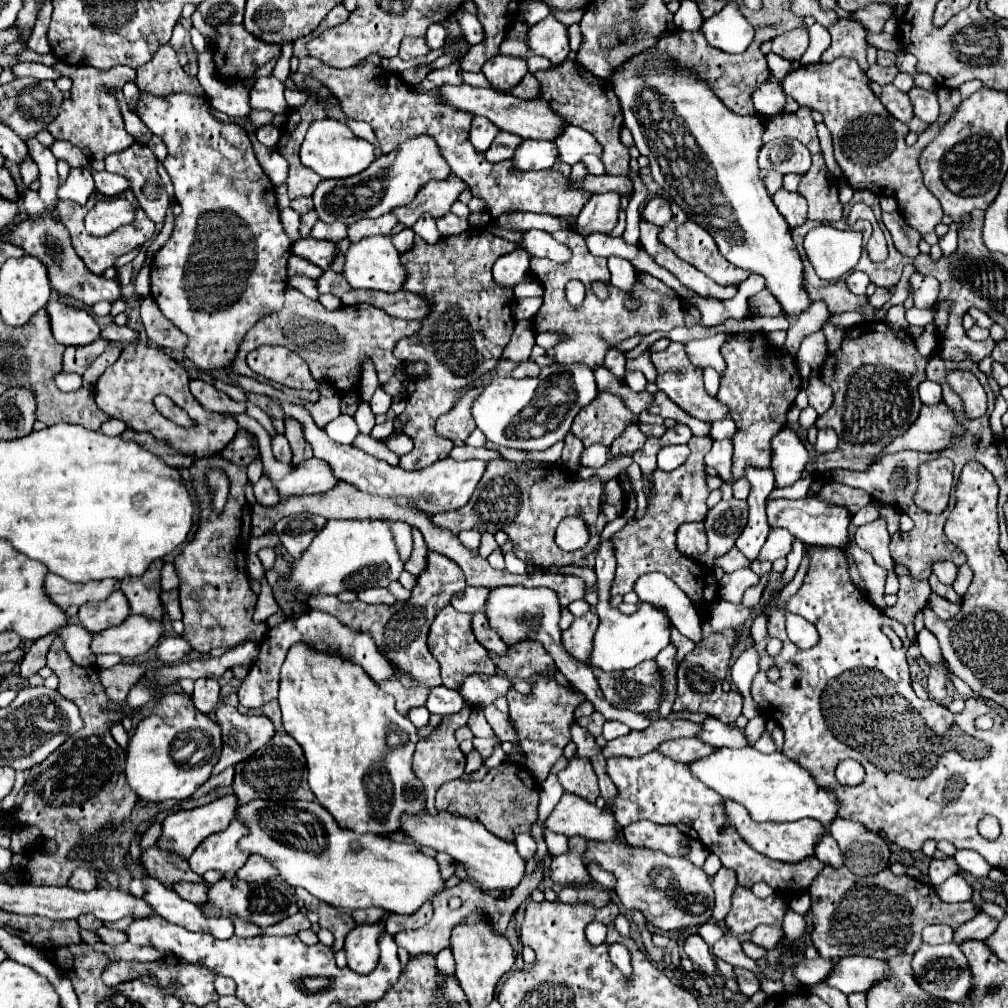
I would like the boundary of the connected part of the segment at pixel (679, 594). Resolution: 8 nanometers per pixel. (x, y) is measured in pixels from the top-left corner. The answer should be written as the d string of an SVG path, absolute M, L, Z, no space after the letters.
M664 573L642 575L636 581L634 591L638 593L642 603L652 603L652 607L666 613L666 617L670 617L672 625L682 635L686 635L694 643L698 643L702 639L700 637L702 619L698 615L696 605L688 599L688 595L670 577L666 577Z

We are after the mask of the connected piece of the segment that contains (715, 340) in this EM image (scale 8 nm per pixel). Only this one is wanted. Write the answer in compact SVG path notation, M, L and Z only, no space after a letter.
M719 333L714 337L706 337L706 339L700 339L700 341L690 341L686 343L688 347L688 353L690 353L690 359L700 367L700 369L706 369L708 365L714 367L718 373L724 373L726 369L726 363L724 363L724 357L720 353L720 349L724 347L724 343L729 340L730 333Z

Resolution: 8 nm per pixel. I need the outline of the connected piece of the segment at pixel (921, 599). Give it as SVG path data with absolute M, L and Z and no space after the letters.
M897 563L894 564L894 568L896 568L899 579L898 603L894 607L886 607L883 612L888 617L904 623L906 629L908 629L908 637L914 643L916 635L914 635L914 629L912 629L912 621L914 621L914 615L918 611L922 611L922 607L924 607L926 599L930 597L932 589L928 585L928 579L924 579L924 581L912 579L908 569Z

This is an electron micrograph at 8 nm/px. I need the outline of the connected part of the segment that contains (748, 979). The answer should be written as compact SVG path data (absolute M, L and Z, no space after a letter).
M736 967L736 975L738 975L738 985L746 997L752 997L752 993L756 993L760 989L760 983L752 971Z

